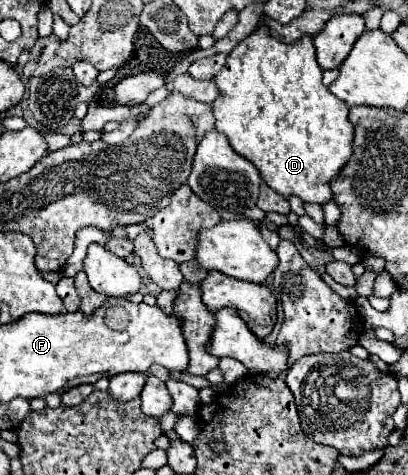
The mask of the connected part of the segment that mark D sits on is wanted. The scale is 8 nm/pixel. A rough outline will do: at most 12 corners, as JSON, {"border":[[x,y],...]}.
{"border":[[258,26],[214,80],[216,130],[320,206],[352,156],[312,38]]}

